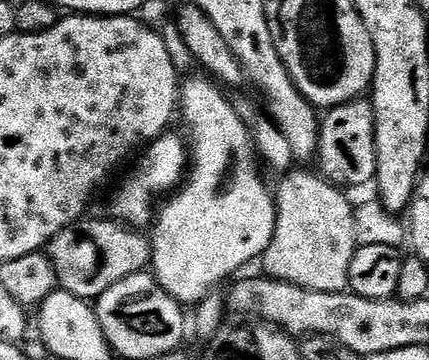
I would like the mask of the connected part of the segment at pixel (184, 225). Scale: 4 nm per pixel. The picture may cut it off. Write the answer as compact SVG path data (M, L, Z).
M201 75L190 76L187 80L185 77L180 84L180 120L182 116L186 123L184 136L189 148L185 183L166 198L171 200L161 201L161 211L152 224L152 275L158 285L183 306L197 306L209 292L221 285L218 284L221 280L228 279L245 264L253 260L255 263L266 251L268 242L272 242L278 217L275 197L271 189L270 192L266 189L258 173L260 155L255 145L255 135L241 120L232 101L221 92L223 89L209 75Z

